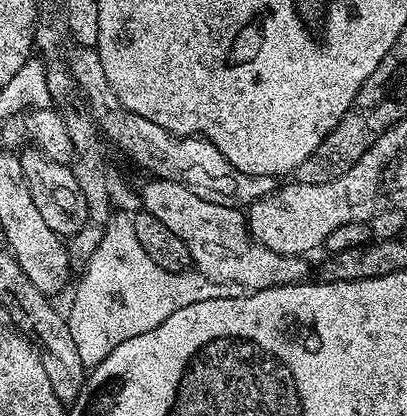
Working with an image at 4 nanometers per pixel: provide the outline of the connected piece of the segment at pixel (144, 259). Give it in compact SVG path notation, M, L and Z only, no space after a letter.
M136 246L132 251L122 251L121 248L115 247L111 251L111 255L99 249L92 250L89 258L86 260L87 268L83 271L83 276L74 284L75 296L71 299L71 311L66 312L67 324L69 325L69 333L73 333L73 342L77 345L77 353L81 356L84 367L90 369L98 365L101 361L105 361L105 357L109 353L113 353L113 349L117 349L117 345L121 345L121 341L129 341L129 337L137 337L140 333L149 333L149 329L157 329L157 325L161 325L161 321L165 321L165 317L173 317L173 313L177 313L177 309L185 309L185 305L197 305L197 301L209 301L210 299L224 298L225 291L222 286L217 285L211 279L207 279L200 275L194 269L184 269L181 271L170 271L169 269L161 269L161 265L157 265L157 261L153 261L153 257L149 257L149 253L145 253L145 249Z

